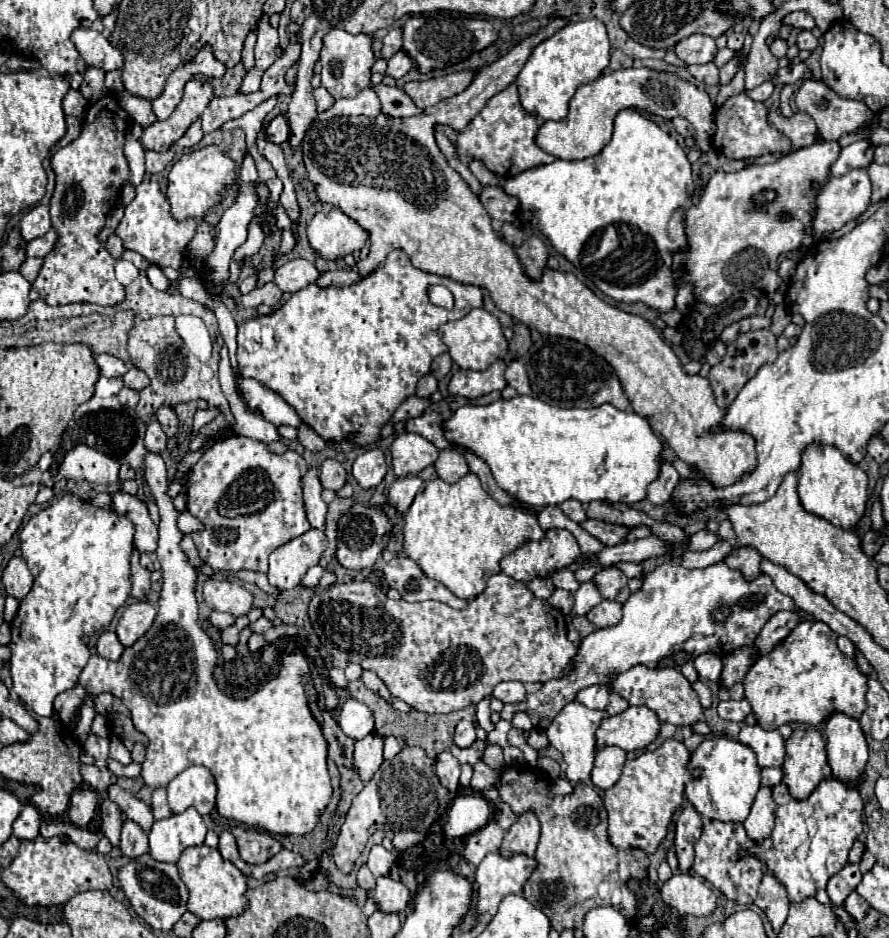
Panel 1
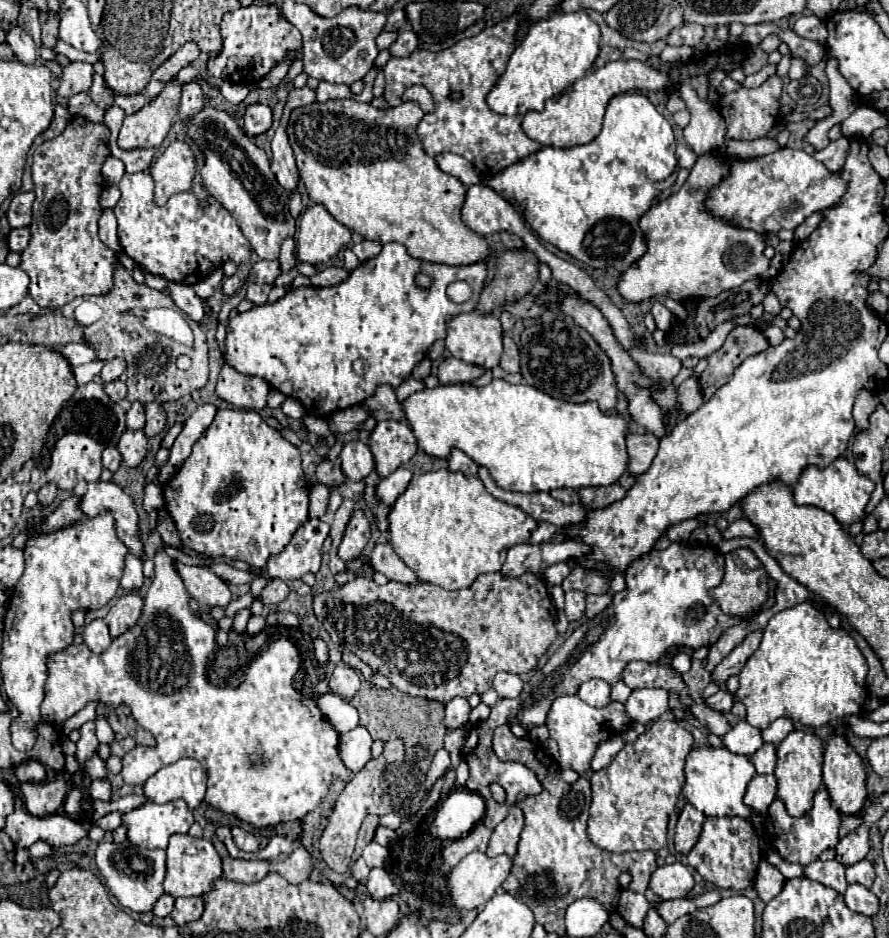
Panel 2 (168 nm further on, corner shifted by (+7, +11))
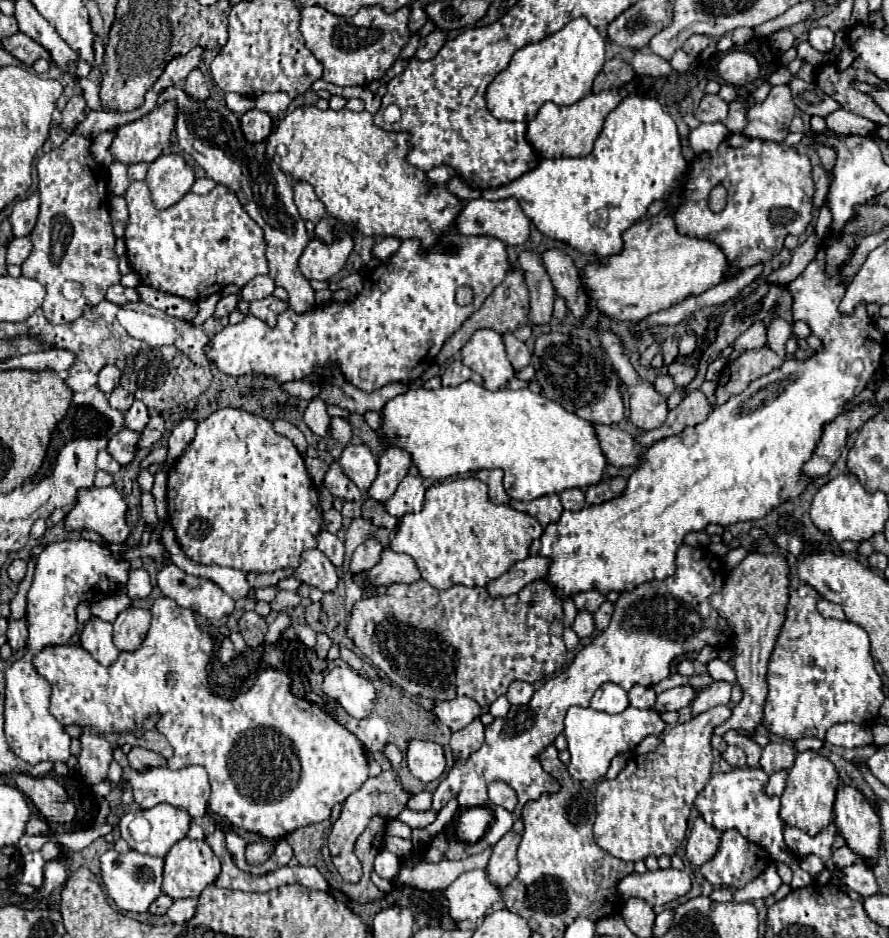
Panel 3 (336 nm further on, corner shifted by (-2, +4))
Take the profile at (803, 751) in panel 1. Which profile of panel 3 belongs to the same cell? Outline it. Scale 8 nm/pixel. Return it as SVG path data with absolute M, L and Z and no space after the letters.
M812 749L796 753L794 767L788 771L786 789L780 797L780 801L782 801L780 819L784 823L792 823L792 827L800 827L800 829L808 831L810 835L816 835L816 831L820 831L820 827L826 827L828 823L832 823L832 805L834 805L838 785L840 785L840 777L838 777L834 765L830 763L830 759L822 757L820 753L816 753Z

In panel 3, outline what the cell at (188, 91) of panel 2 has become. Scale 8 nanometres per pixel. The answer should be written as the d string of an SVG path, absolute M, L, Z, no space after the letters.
M194 69L194 71L186 77L186 81L184 81L184 91L186 91L186 95L188 95L190 99L194 99L194 101L206 101L206 99L210 97L210 89L208 89L208 85L206 85L204 75L202 75L200 69Z

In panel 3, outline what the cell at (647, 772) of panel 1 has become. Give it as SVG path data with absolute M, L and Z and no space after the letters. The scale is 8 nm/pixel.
M716 705L688 723L674 725L664 731L658 747L646 755L632 757L624 771L616 779L602 779L596 789L596 821L594 821L594 839L600 849L622 859L622 861L640 861L648 855L674 855L686 835L686 821L694 803L694 797L706 787L712 767L712 747L710 737L712 729L726 719L730 719L732 709L728 705Z

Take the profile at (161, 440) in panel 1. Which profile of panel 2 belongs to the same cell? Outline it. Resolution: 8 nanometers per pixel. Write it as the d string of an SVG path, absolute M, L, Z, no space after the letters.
M133 402L131 408L127 410L127 428L129 430L141 430L145 426L145 410L143 410L143 404L141 402Z

